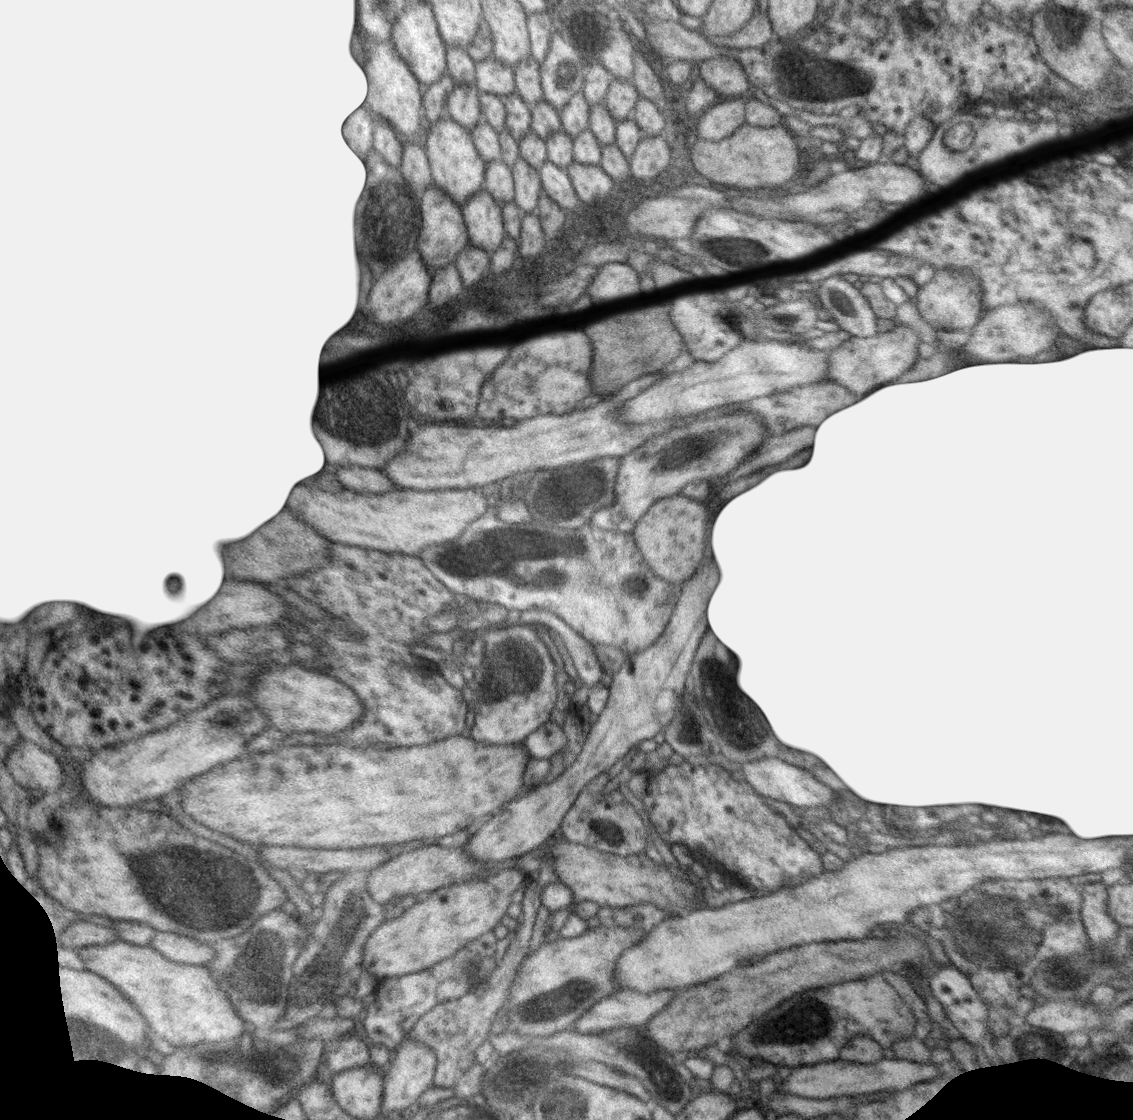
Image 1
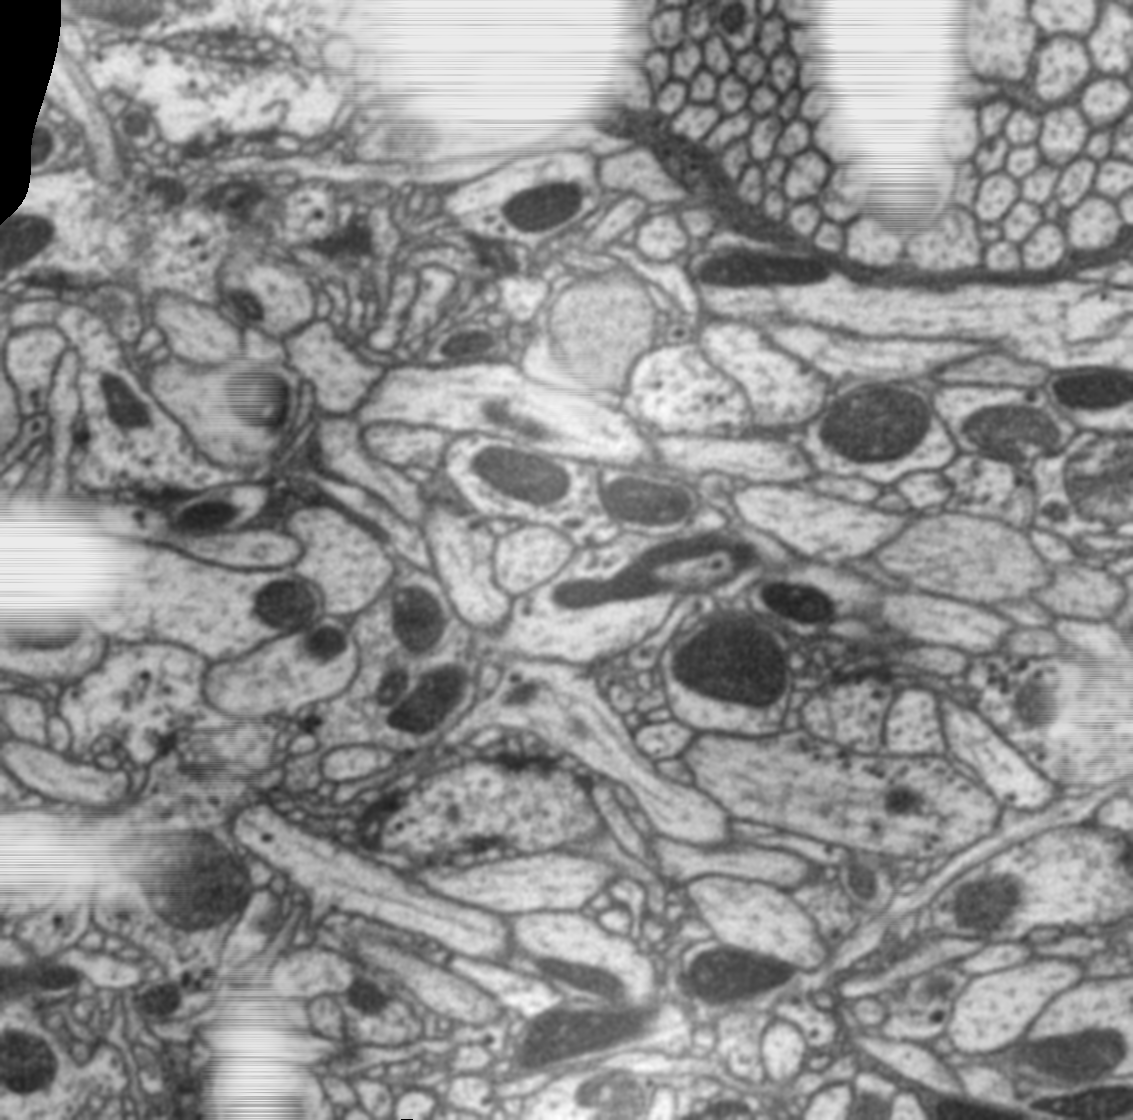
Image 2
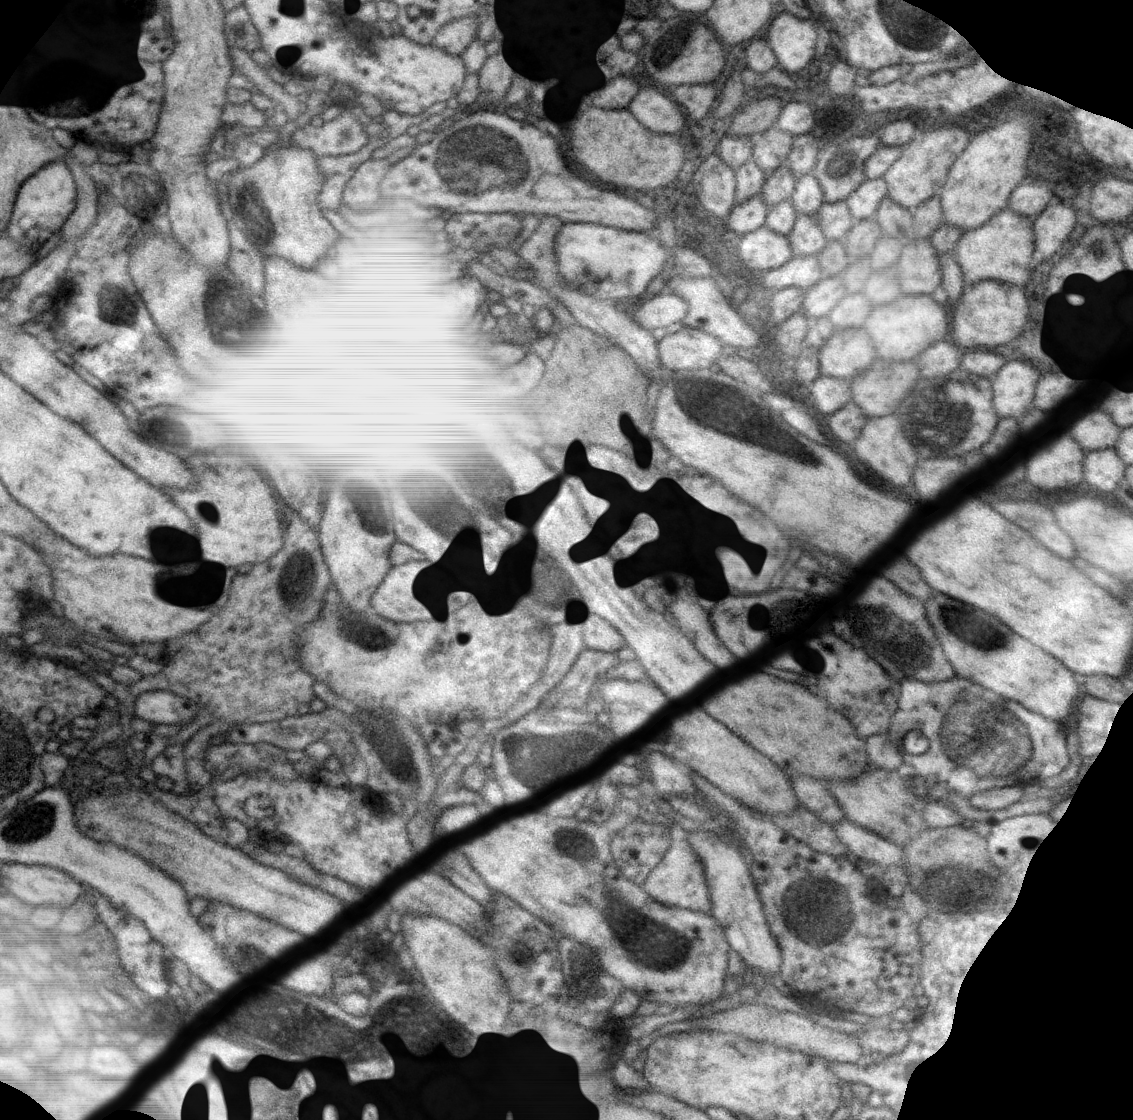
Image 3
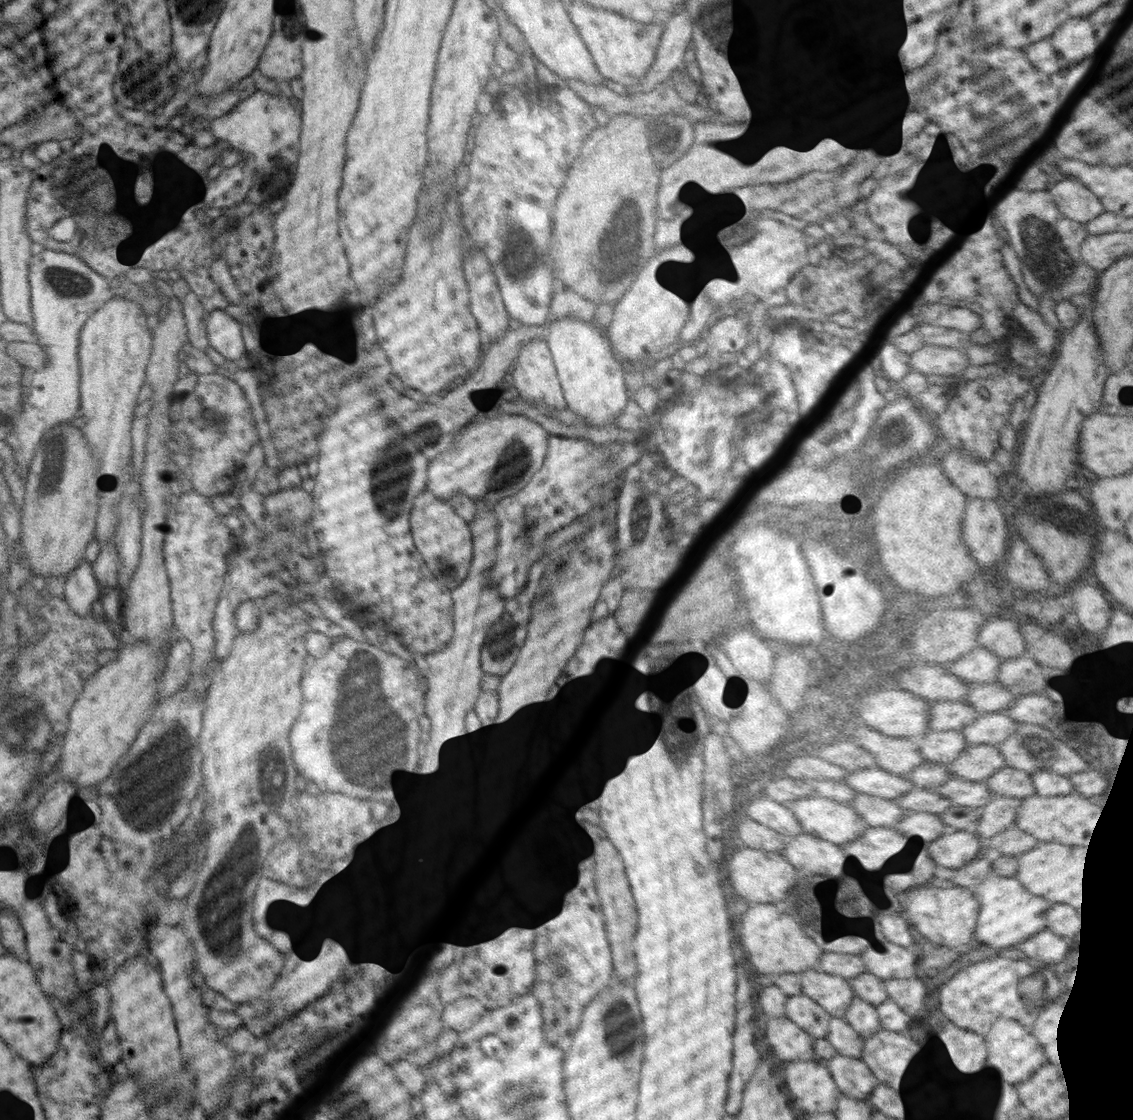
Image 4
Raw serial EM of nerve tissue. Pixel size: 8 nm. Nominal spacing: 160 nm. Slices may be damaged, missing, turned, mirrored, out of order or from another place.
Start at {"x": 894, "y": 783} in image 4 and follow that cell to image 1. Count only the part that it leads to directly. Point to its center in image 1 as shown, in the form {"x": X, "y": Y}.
{"x": 527, "y": 184}

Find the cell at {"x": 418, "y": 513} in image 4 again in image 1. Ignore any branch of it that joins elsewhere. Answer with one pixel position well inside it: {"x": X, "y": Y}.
{"x": 674, "y": 537}

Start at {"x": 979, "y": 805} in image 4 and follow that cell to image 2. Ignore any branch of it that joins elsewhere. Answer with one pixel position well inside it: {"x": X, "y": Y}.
{"x": 783, "y": 67}

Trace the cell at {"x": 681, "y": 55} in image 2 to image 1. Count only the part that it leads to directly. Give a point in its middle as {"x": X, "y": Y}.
{"x": 602, "y": 124}

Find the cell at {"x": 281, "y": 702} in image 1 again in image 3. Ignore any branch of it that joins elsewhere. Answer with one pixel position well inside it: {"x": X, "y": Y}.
{"x": 677, "y": 880}

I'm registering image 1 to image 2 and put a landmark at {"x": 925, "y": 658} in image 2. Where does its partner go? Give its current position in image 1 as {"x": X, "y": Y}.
{"x": 325, "y": 646}

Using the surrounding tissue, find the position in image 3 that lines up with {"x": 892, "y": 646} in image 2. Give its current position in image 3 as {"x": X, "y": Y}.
{"x": 705, "y": 792}

